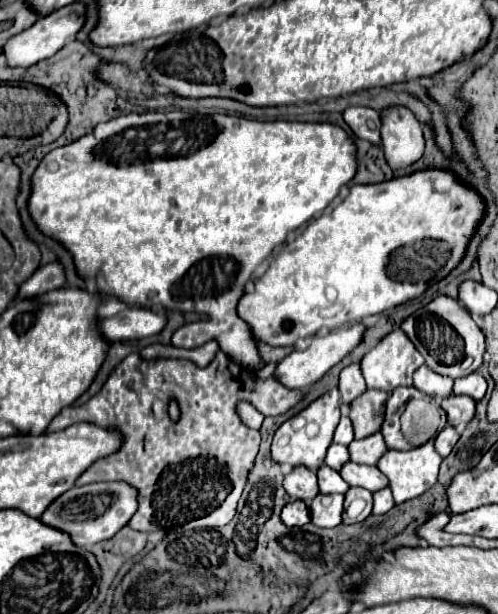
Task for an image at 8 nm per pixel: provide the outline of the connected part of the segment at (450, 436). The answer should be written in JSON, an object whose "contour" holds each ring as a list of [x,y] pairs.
{"contour":[[[444,427],[440,433],[438,433],[438,437],[434,439],[434,443],[436,443],[436,451],[442,455],[442,457],[448,457],[450,455],[450,451],[452,451],[452,447],[456,445],[456,441],[458,441],[458,433],[456,433],[456,429],[454,427]]]}

